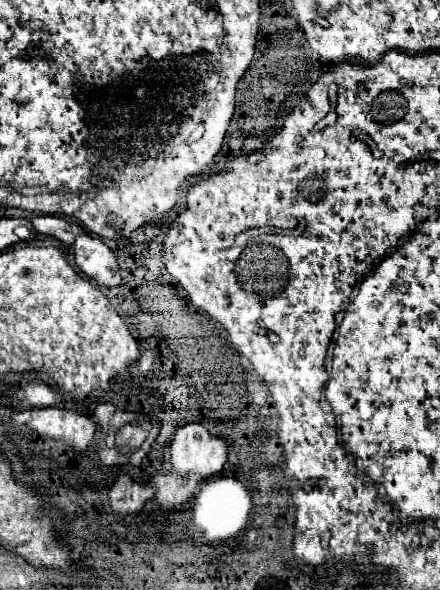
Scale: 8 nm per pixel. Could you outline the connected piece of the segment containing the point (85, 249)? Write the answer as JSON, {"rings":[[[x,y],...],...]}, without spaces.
{"rings":[[[83,233],[81,237],[77,237],[73,247],[75,247],[75,263],[89,279],[93,279],[97,285],[107,287],[121,285],[117,257],[99,237]]]}

